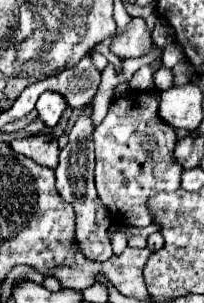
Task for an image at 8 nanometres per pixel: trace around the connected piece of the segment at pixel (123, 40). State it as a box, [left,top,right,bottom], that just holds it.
[110,17,152,57]

